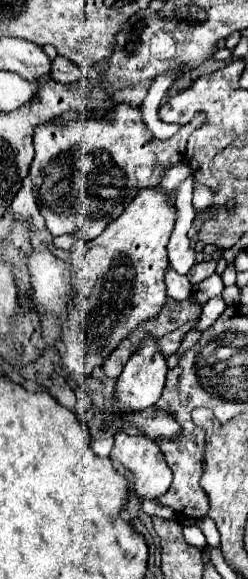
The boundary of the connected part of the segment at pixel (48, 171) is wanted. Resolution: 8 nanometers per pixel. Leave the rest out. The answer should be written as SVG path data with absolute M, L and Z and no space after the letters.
M116 103L104 119L100 115L64 115L64 119L56 119L56 123L44 123L44 127L36 127L34 131L34 161L30 167L30 179L34 183L34 197L40 209L40 215L46 221L48 231L58 235L76 235L80 241L90 241L98 237L112 219L124 211L124 207L132 201L132 197L144 187L158 187L162 171L174 163L184 161L186 157L186 141L190 133L204 125L204 113L196 113L196 117L182 125L172 139L160 141L152 135L142 119L140 107L130 103Z

